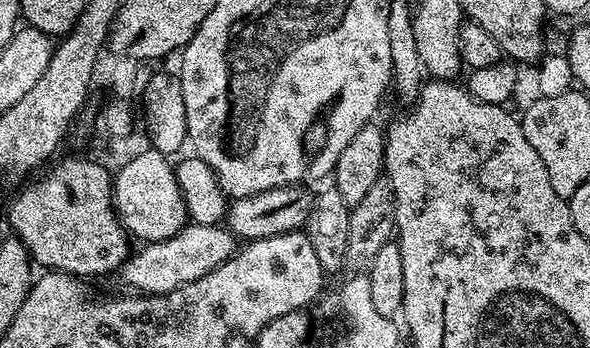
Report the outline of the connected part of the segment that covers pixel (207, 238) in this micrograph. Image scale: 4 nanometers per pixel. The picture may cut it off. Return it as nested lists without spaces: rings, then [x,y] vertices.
[[[190,222],[172,238],[147,243],[139,252],[137,249],[122,265],[120,277],[122,276],[123,282],[130,287],[127,289],[135,293],[159,296],[176,290],[188,282],[196,282],[196,278],[204,278],[204,274],[228,262],[228,258],[232,258],[239,247],[239,241],[234,233],[222,224]]]

